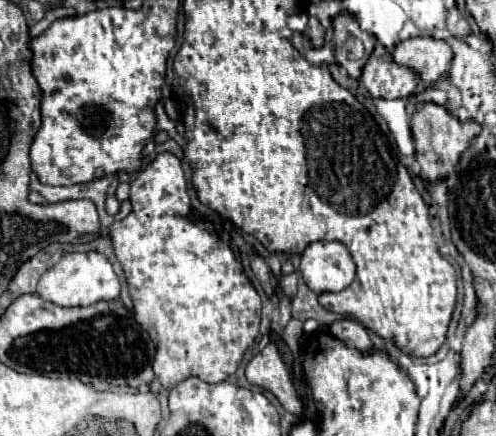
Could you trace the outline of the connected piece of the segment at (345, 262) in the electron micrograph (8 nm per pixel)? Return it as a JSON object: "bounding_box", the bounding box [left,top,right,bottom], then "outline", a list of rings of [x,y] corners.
{"bounding_box":[299,242,355,292],"outline":[[[313,242],[301,254],[299,274],[315,292],[341,292],[355,280],[355,262],[341,242]]]}

